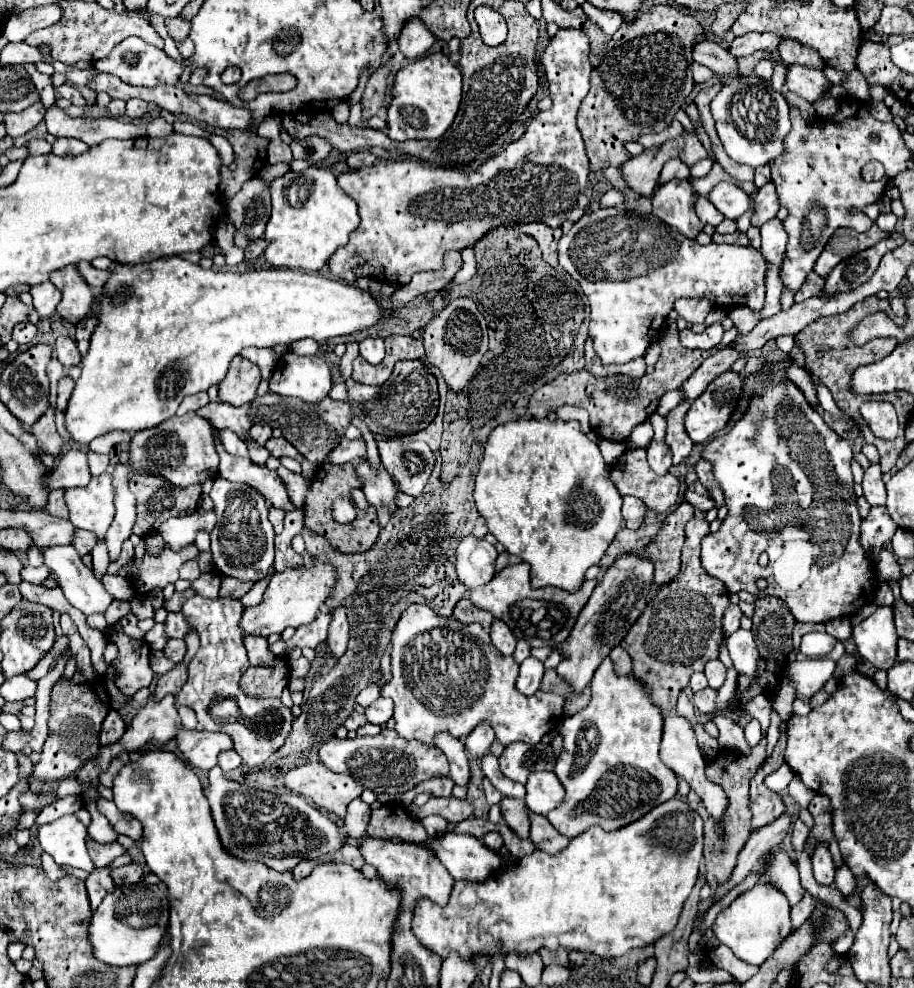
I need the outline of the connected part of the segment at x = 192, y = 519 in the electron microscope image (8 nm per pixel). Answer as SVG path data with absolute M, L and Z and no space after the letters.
M195 511L195 513L185 515L185 517L171 517L171 519L167 519L161 525L159 535L165 539L169 549L181 551L183 547L187 547L187 545L191 545L195 541L199 531L211 533L213 527L215 527L215 513Z

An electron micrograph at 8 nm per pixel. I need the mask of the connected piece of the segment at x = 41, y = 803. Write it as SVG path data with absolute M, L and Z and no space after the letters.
M25 793L23 797L21 797L21 803L23 803L23 807L25 809L43 809L45 805L49 805L49 803L53 803L57 797L55 797L55 793L51 793L51 795L35 795L35 793Z

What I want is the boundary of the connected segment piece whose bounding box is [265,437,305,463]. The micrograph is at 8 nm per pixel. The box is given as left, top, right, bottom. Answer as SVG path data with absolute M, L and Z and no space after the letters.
M279 437L279 439L269 439L269 443L265 443L265 447L269 449L269 453L273 455L273 457L277 457L277 459L281 459L281 457L291 457L291 459L295 459L295 461L299 461L299 463L303 463L303 455L287 441L287 439L283 439L283 437Z

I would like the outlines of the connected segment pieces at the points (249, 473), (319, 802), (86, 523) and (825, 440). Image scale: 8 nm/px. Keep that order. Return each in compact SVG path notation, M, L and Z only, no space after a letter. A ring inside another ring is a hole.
M215 439L215 449L219 455L219 475L235 481L235 483L245 483L261 491L261 495L271 501L275 507L281 507L283 511L291 511L293 505L285 493L283 481L275 471L269 471L267 467L255 465L251 459L239 459L221 447L221 439Z
M319 761L287 771L285 789L309 797L317 807L323 807L337 817L343 817L347 805L363 791L351 775L333 773L327 767L321 767Z
M101 473L93 477L91 483L85 487L67 489L65 503L69 507L69 521L77 529L87 529L95 533L97 541L101 541L115 515L113 497L115 487L111 473Z
M761 373L757 377L757 383L753 387L753 397L749 399L749 407L743 413L743 417L735 423L735 427L731 431L727 431L725 435L713 439L709 445L705 445L701 459L709 461L713 467L713 477L717 481L717 485L721 487L723 495L725 495L725 505L729 509L727 517L723 519L723 525L719 527L717 533L709 533L703 539L701 545L701 563L705 567L705 571L717 579L721 579L725 583L725 587L729 589L729 593L739 593L739 591L749 591L757 597L779 597L787 603L787 607L791 609L793 617L801 623L827 623L835 617L851 617L857 611L861 611L863 605L867 605L873 597L875 591L875 565L869 559L869 555L863 551L863 545L859 541L859 525L861 525L861 517L857 513L857 505L855 505L855 491L853 491L853 477L851 477L851 459L853 459L853 451L849 441L845 441L843 437L839 437L833 429L829 429L823 421L823 417L807 403L805 395L801 393L801 389L791 381L791 379L773 379L771 373ZM767 551L769 555L769 565L767 567L757 567L757 557ZM763 577L767 581L767 589L759 591L755 587L755 579Z

